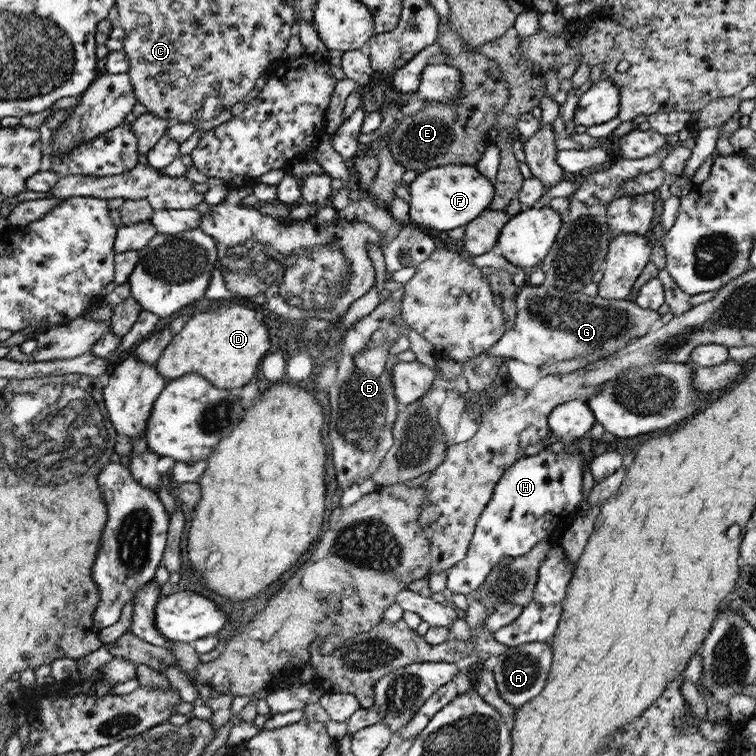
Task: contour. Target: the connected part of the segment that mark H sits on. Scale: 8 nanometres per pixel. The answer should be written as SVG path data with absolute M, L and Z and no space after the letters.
M571 448L561 453L541 450L509 466L480 514L466 557L447 571L446 587L453 594L471 595L506 556L527 554L542 539L550 538L557 526L565 528L578 512L584 468L594 458Z

